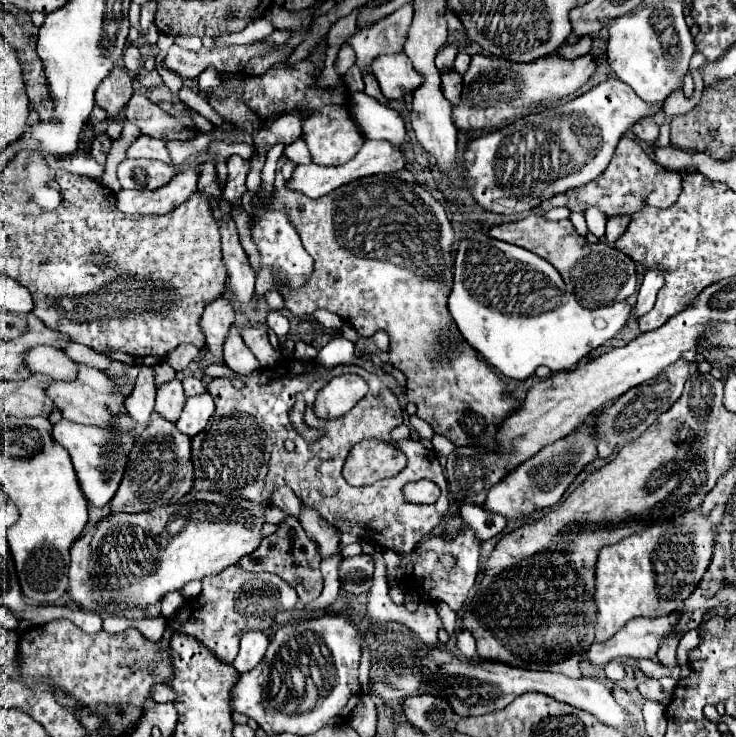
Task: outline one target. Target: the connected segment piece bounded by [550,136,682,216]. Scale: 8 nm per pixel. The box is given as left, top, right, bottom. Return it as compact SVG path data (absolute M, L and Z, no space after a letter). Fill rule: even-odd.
M624 136L614 152L612 162L596 180L580 188L562 192L554 196L550 202L552 202L552 208L568 206L570 210L586 210L590 206L596 206L606 216L614 216L614 214L634 214L642 206L667 208L676 202L680 190L682 190L682 176L678 172L660 168L658 162L650 158L634 138Z

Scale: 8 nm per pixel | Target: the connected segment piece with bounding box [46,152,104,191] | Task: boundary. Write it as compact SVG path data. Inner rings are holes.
M76 152L68 158L60 159L48 155L46 160L52 175L50 186L57 191L60 191L60 187L55 179L56 169L68 170L68 172L74 172L74 174L84 174L84 176L90 176L92 180L98 180L98 182L100 182L102 172L104 172L104 168L90 154L84 154L84 152Z

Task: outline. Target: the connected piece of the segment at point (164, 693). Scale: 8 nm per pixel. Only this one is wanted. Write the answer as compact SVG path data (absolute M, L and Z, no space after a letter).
M160 684L160 686L154 686L154 688L152 688L152 698L154 698L154 702L172 702L174 696L176 696L176 694L174 694L172 688L166 686L166 684Z

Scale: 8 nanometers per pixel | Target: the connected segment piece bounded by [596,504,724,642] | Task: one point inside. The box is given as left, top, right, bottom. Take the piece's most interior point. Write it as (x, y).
(650, 574)

